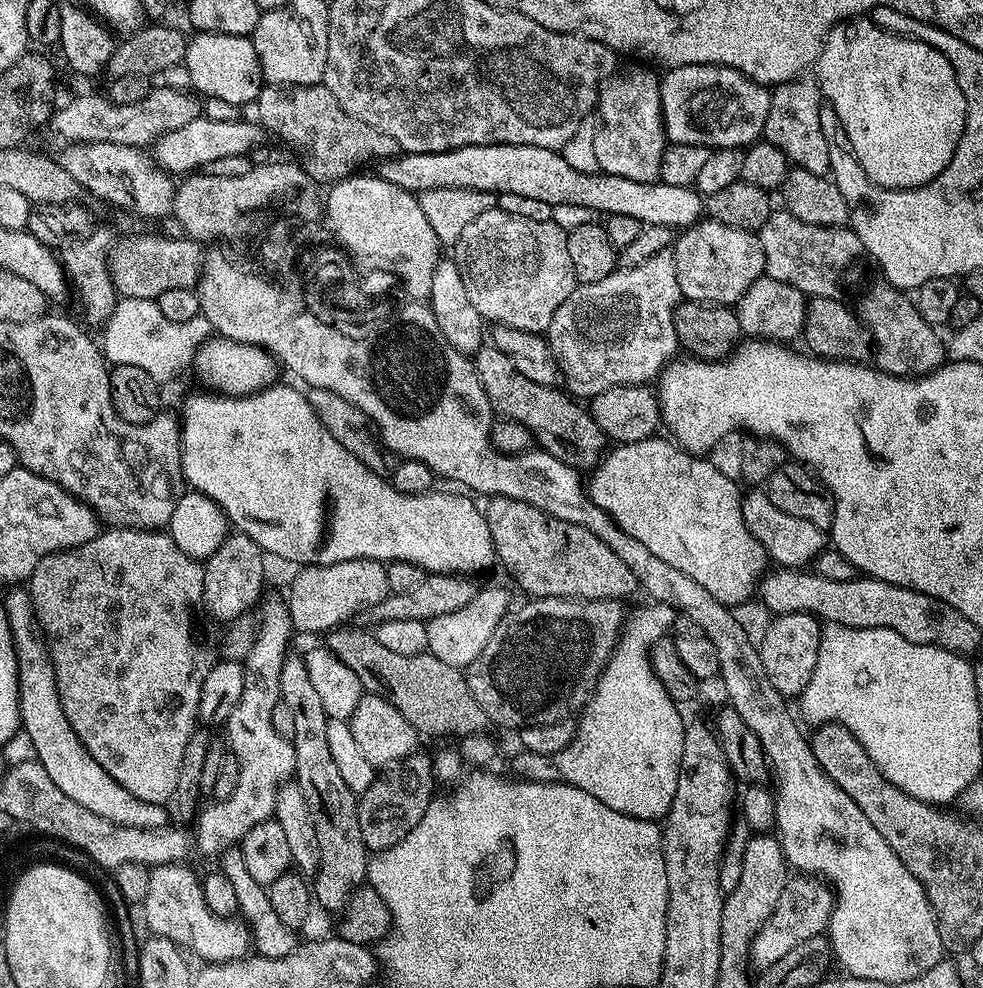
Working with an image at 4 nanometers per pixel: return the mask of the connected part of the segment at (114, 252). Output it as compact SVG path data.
M128 236L125 240L117 239L108 254L110 278L114 282L117 293L126 298L155 300L158 294L163 294L166 290L195 289L196 285L200 283L201 245L197 241L187 238L179 239L175 240L172 236Z

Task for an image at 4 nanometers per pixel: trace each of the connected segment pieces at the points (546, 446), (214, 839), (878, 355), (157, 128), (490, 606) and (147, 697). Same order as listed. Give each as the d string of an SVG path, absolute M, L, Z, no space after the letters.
M481 346L474 354L474 363L493 409L503 419L526 426L526 430L532 432L533 441L543 451L554 454L554 458L577 470L591 470L600 463L606 448L606 438L600 433L598 422L594 422L587 407L579 408L576 405L579 403L571 395L558 392L557 387L530 382L530 378L514 370L514 362L510 362L510 358L506 358L506 354L497 348Z
M272 596L259 605L258 623L254 646L242 661L244 665L244 689L234 714L230 714L226 725L231 755L238 762L238 786L228 800L216 800L208 809L205 807L195 821L196 848L204 856L219 857L228 848L239 845L240 840L260 822L273 819L276 815L276 799L281 786L293 779L296 771L294 746L291 740L282 738L274 730L271 721L273 709L280 702L282 666L290 655L288 643L294 637L292 619L287 603Z
M879 282L868 292L864 305L858 308L875 346L874 364L891 376L926 376L936 371L946 360L946 344L940 341L935 327L918 314L915 303L903 291L887 282Z
M153 87L146 98L142 98L142 102L134 102L131 106L112 104L104 94L76 96L69 104L64 104L61 108L59 105L53 111L50 129L58 139L64 140L65 145L114 142L118 146L147 149L155 145L161 136L182 130L182 126L190 126L190 122L194 122L201 114L201 101L191 91Z
M481 587L471 602L462 606L462 610L454 610L454 614L442 614L427 621L427 651L431 652L434 658L442 658L446 666L467 669L468 665L474 662L474 658L478 658L478 654L486 650L486 642L490 642L494 630L499 624L503 624L504 617L509 615L509 612L506 589Z
M135 526L119 527L112 528L109 532L108 529L101 531L98 538L82 546L65 548L63 552L52 552L42 558L26 587L36 611L36 623L47 643L48 654L52 657L58 698L70 726L74 726L74 734L78 734L78 738L96 759L98 766L102 766L102 770L106 770L106 774L110 774L110 778L114 778L114 782L121 784L134 798L142 802L167 805L168 799L178 786L186 742L190 742L192 733L198 728L198 698L202 698L202 682L206 682L206 674L210 674L217 662L218 640L208 633L209 621L204 609L204 570L201 561L178 550L167 531Z

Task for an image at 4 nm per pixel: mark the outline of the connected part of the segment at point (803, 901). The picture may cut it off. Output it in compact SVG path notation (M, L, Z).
M804 874L789 879L788 885L782 890L782 898L778 902L774 914L770 914L770 918L752 943L751 967L763 970L774 966L779 960L786 958L786 954L790 954L790 950L794 950L794 946L802 946L802 942L821 935L827 929L833 907L833 889L823 879L809 878Z

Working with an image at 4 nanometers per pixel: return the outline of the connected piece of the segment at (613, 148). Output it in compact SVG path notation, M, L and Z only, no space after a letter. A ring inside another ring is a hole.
M636 67L640 68L615 73L601 85L596 107L596 116L601 122L599 130L593 133L594 154L605 175L657 183L666 147L661 114L661 79L658 74L644 69L647 67Z

